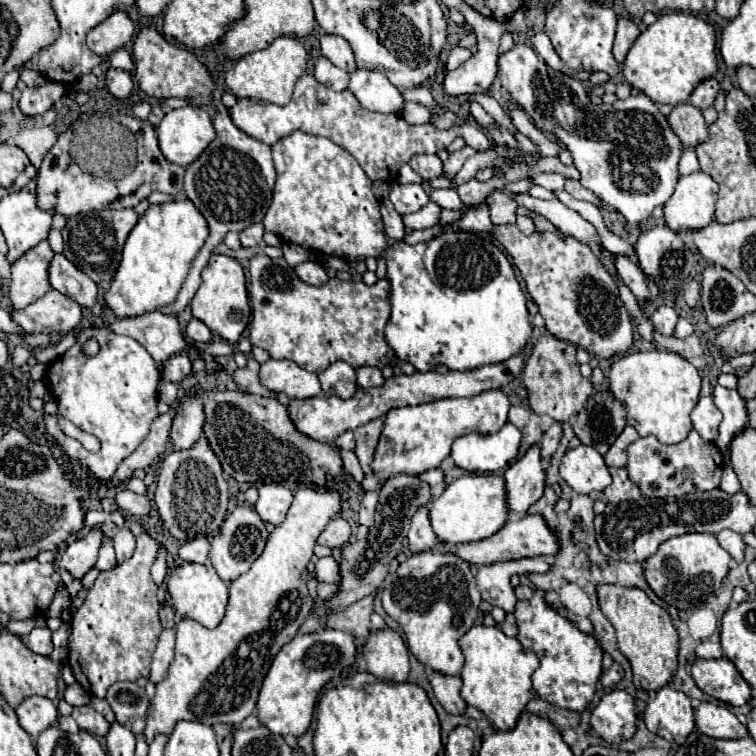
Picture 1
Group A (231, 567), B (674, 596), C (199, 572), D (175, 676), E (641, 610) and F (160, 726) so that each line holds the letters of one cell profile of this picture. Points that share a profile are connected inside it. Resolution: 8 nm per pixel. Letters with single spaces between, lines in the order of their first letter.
A
B
C
D F
E

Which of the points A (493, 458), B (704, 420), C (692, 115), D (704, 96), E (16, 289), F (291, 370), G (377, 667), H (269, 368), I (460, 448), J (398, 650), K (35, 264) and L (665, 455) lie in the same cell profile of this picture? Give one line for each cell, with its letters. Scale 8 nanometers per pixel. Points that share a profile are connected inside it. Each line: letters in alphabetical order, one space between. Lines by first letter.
A I
B
C
D
E K
F H
G J
L

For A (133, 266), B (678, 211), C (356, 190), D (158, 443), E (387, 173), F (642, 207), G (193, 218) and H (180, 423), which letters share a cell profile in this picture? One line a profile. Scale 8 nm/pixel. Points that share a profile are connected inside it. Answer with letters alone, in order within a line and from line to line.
A G
B
C
D
E
F
H

